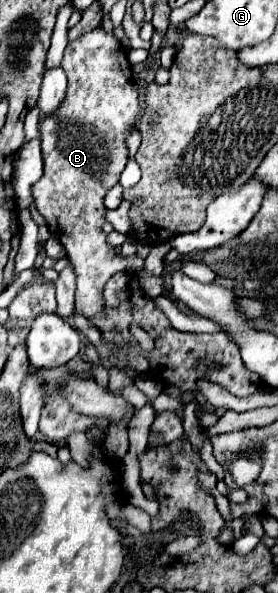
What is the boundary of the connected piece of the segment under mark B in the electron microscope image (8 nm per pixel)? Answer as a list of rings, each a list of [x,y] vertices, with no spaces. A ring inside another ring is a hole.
[[[97,27],[79,39],[69,41],[65,55],[63,55],[63,69],[67,73],[67,93],[61,101],[59,109],[51,113],[49,117],[43,117],[39,121],[39,139],[43,149],[43,163],[45,173],[41,181],[33,187],[35,207],[43,215],[51,237],[59,239],[61,245],[67,251],[67,257],[75,269],[77,277],[77,291],[75,291],[75,313],[83,315],[89,323],[93,319],[101,319],[105,315],[105,301],[103,301],[103,287],[109,281],[109,277],[117,271],[139,271],[143,269],[143,261],[135,259],[135,255],[125,257],[115,253],[115,249],[107,243],[107,233],[103,233],[105,213],[107,207],[103,203],[105,193],[119,183],[119,175],[127,165],[129,149],[127,149],[127,133],[133,125],[137,125],[139,117],[139,87],[133,81],[131,65],[127,61],[127,53],[117,45],[117,39],[113,35],[107,35],[103,27]]]

